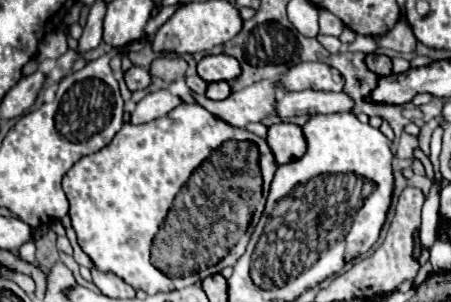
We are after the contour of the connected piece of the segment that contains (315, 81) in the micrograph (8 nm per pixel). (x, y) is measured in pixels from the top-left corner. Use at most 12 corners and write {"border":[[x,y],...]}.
{"border":[[324,62],[290,66],[278,84],[290,90],[340,92],[344,78]]}

